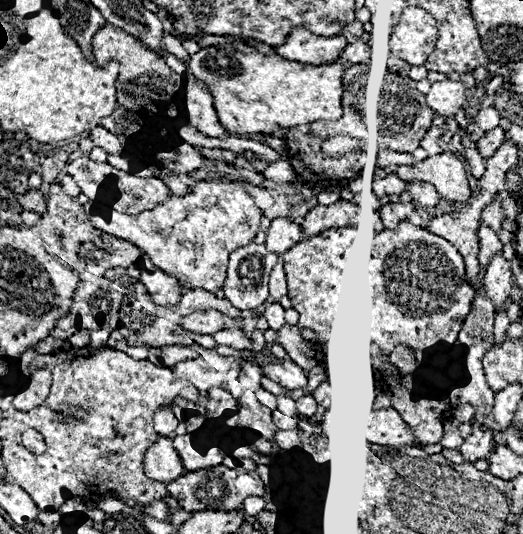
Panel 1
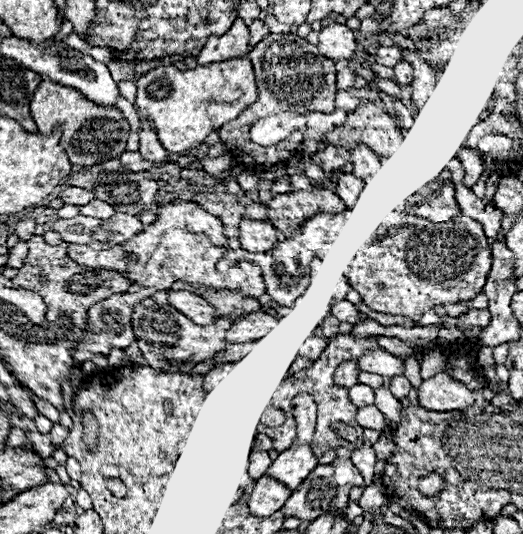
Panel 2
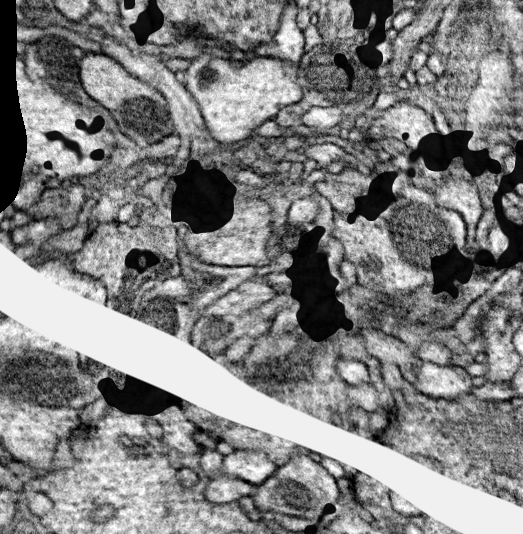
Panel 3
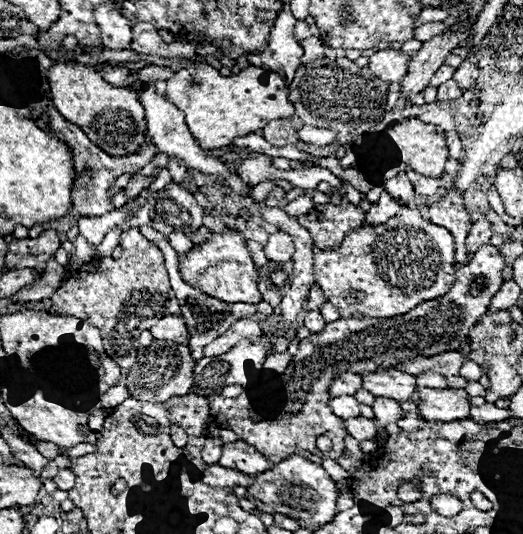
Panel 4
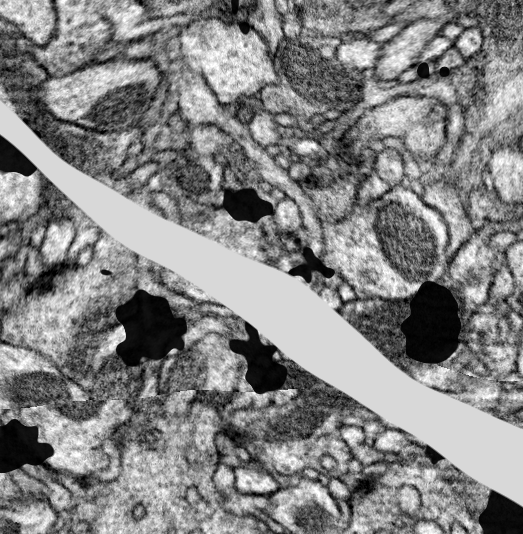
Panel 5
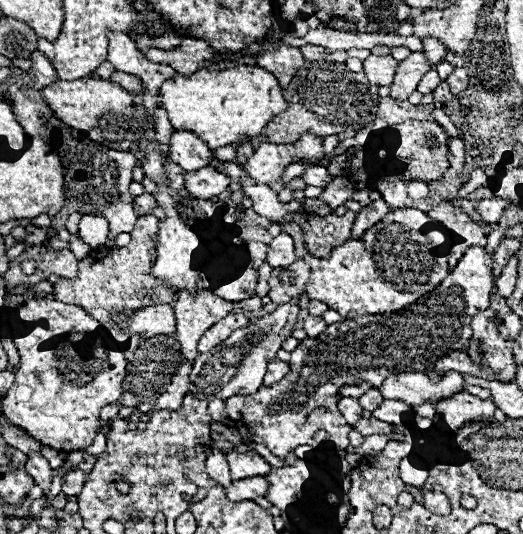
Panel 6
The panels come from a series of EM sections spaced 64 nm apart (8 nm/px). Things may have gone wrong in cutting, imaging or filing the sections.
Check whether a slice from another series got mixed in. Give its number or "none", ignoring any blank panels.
none

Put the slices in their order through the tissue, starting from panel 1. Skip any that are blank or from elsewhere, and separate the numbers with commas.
1, 2, 3, 4, 5, 6

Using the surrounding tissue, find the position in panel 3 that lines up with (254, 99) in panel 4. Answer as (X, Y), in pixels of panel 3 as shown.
(264, 88)

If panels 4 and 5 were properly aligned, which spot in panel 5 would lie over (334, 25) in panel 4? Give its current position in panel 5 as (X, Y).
(307, 6)

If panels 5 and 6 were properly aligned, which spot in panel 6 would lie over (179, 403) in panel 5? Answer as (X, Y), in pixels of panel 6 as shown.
(172, 393)

